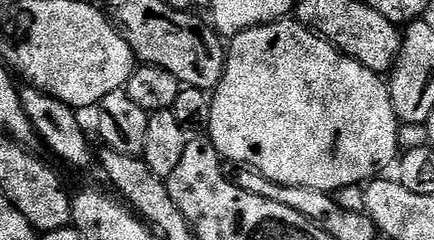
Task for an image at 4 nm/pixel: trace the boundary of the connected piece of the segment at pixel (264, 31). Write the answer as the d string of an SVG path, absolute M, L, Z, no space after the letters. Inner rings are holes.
M295 18L276 20L273 24L263 24L257 28L251 28L245 32L239 32L231 37L226 48L224 73L220 79L220 85L211 93L210 118L206 125L207 135L210 137L211 147L219 150L225 161L233 160L245 169L260 172L266 178L270 178L276 184L286 186L298 186L299 188L313 188L329 194L335 194L341 188L363 185L373 178L379 177L380 172L388 163L395 161L398 156L396 147L400 144L400 131L402 125L394 114L392 99L388 93L388 84L377 73L372 72L366 66L362 66L354 58L350 58L344 52L340 52L328 40L311 32L307 26Z

